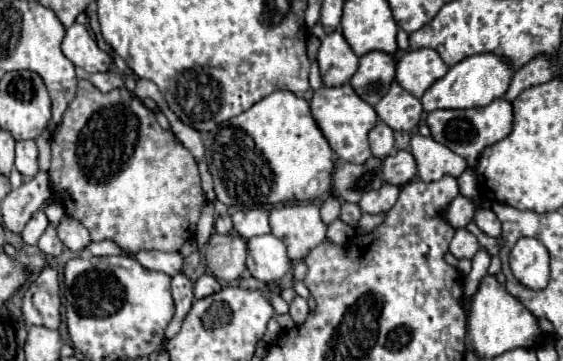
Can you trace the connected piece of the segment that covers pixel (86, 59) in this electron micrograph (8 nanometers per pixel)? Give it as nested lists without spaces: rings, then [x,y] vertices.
[[[74,23],[66,29],[66,35],[62,39],[62,53],[76,67],[82,67],[88,73],[108,71],[112,65],[112,57],[98,47],[96,39],[80,23]]]

